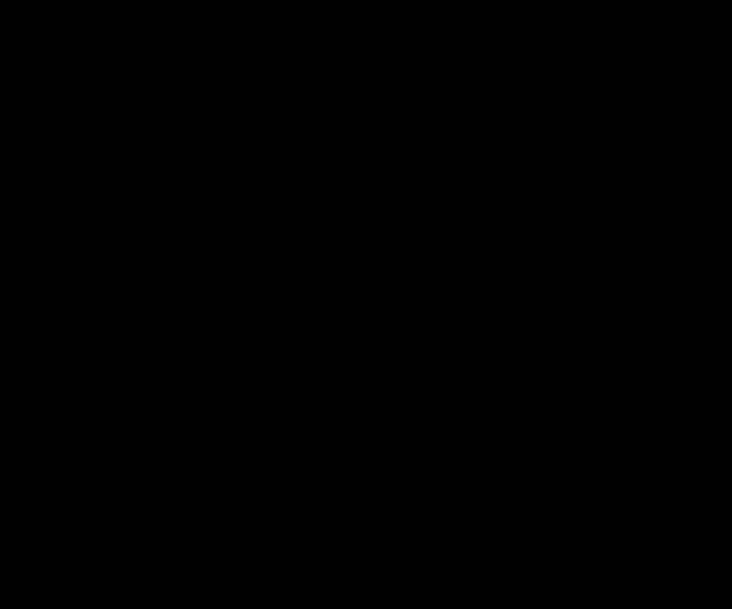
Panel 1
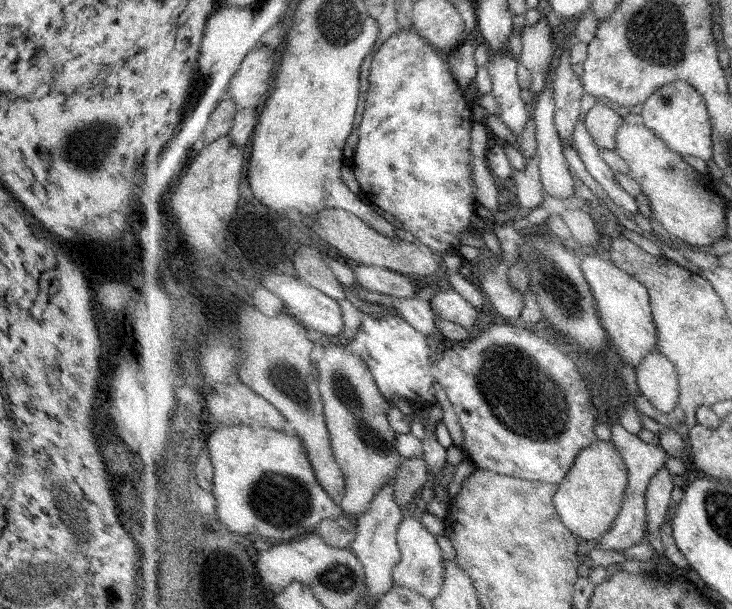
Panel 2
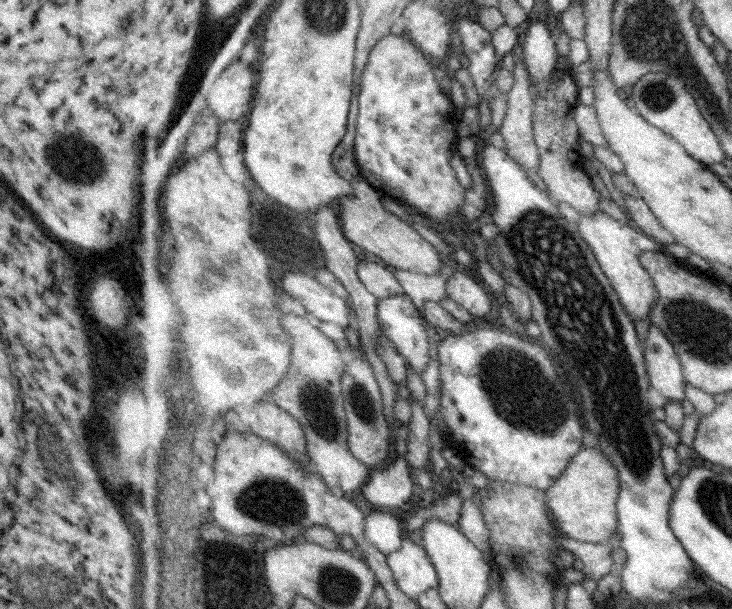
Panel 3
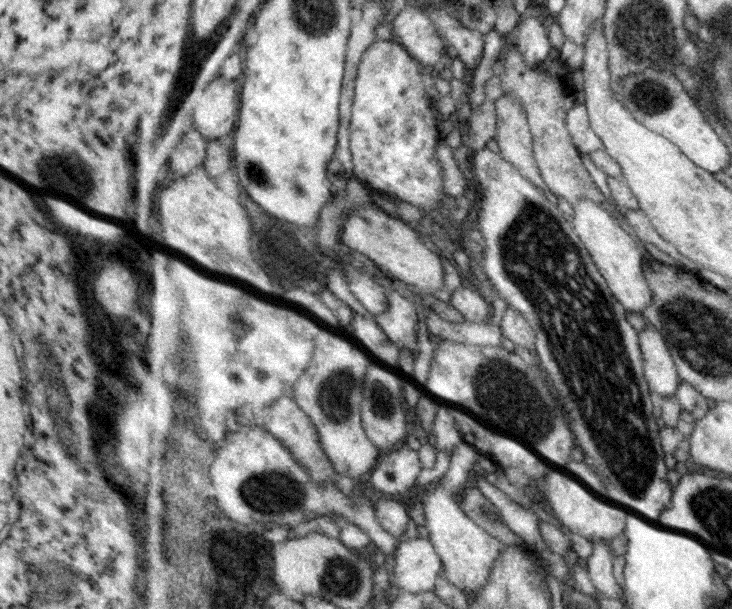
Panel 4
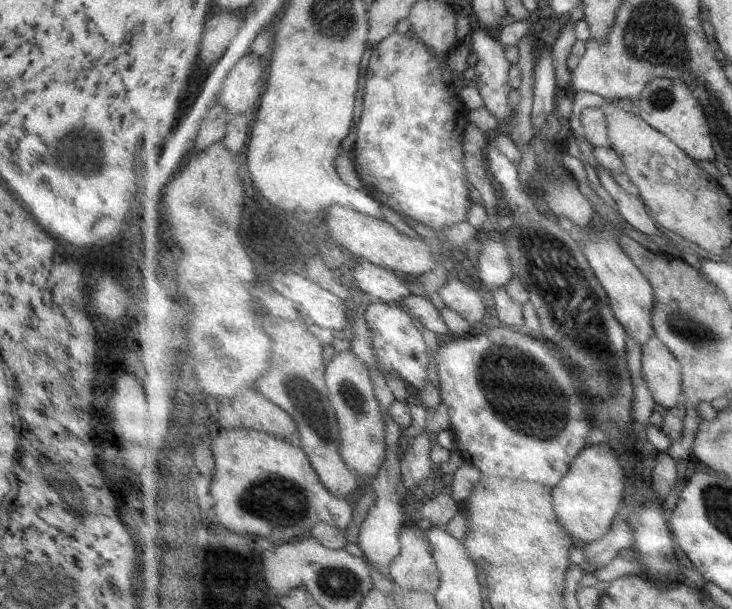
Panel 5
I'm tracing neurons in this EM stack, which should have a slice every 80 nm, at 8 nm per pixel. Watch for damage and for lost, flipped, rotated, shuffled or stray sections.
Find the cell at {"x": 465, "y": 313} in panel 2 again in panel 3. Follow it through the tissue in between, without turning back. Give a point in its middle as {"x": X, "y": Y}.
{"x": 466, "y": 291}

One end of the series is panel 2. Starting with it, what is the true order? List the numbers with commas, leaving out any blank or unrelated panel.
2, 5, 3, 4

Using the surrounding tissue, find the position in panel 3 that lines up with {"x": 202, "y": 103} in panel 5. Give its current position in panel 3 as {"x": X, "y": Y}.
{"x": 202, "y": 103}

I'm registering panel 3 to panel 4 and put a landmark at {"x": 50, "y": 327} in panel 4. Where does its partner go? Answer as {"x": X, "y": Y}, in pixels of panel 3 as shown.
{"x": 45, "y": 336}

